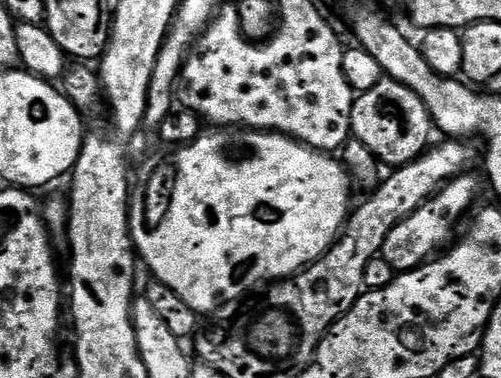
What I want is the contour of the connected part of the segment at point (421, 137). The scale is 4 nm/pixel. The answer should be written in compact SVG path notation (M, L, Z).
M385 76L368 92L358 94L354 100L350 117L350 133L357 141L364 143L374 157L386 168L406 166L422 157L431 145L432 123L424 100L404 84Z

